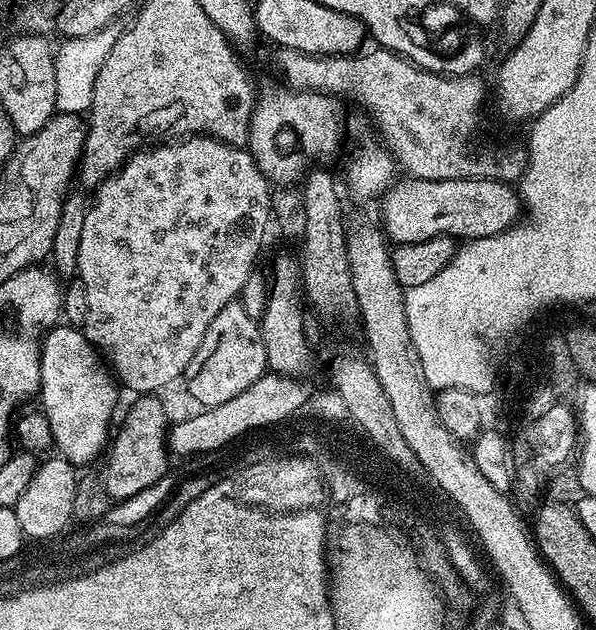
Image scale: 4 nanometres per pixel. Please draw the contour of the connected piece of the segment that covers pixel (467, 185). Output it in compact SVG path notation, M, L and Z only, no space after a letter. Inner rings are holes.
M409 177L404 181L393 182L378 203L382 230L396 245L430 241L443 235L457 241L494 237L522 215L522 200L507 182L487 178L418 180Z

